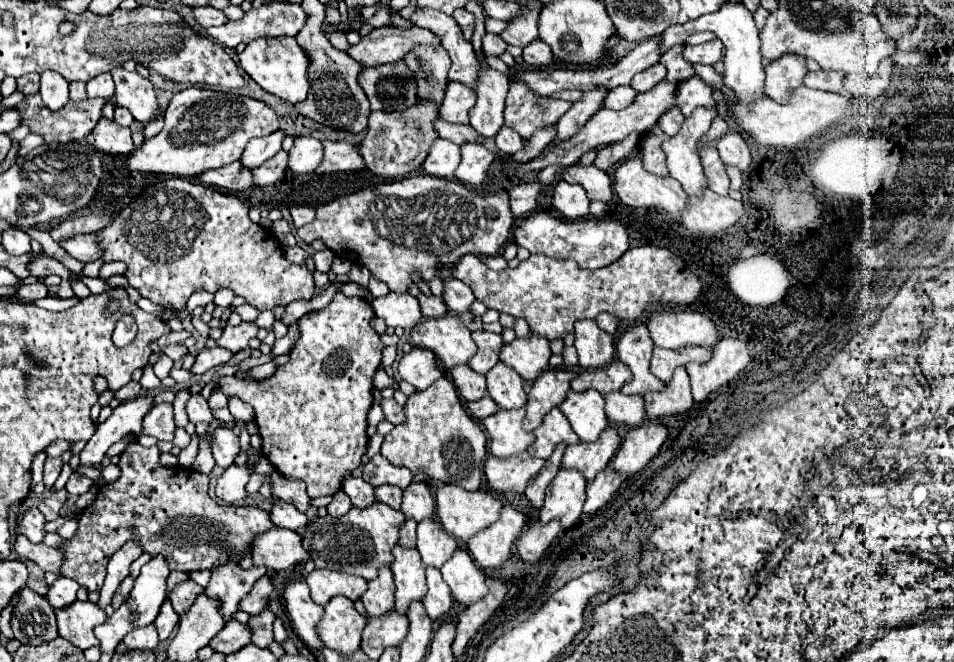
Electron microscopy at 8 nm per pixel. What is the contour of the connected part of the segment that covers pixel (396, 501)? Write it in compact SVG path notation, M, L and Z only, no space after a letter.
M380 485L376 487L376 497L380 503L390 505L392 509L400 509L400 501L402 501L402 491L394 485Z

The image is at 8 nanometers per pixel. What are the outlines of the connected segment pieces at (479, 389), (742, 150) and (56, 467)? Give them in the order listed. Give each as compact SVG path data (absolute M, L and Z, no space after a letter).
M458 365L450 373L452 373L452 379L454 379L454 385L458 387L460 395L466 401L478 401L480 397L488 395L486 377L478 377L478 373L474 373L468 365Z
M730 131L726 133L718 145L716 145L718 153L720 153L720 159L726 163L726 165L732 165L732 167L738 167L740 171L746 171L750 167L750 149L746 145L746 141L742 139L740 133L736 131Z
M50 457L46 459L46 463L44 463L44 485L46 485L46 489L50 489L54 485L54 481L60 475L60 469L62 469L60 457L58 459L50 459Z

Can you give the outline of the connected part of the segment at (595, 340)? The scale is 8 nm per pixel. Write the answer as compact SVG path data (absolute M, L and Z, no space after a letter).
M576 321L574 347L580 357L580 367L602 369L614 359L614 337L598 329L596 321Z

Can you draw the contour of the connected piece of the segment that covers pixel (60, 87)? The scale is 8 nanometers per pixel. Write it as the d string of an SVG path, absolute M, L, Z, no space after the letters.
M44 73L42 81L40 81L40 95L42 101L48 109L58 111L62 109L68 101L70 101L70 93L68 93L68 81L64 81L64 77L60 77L58 73Z

